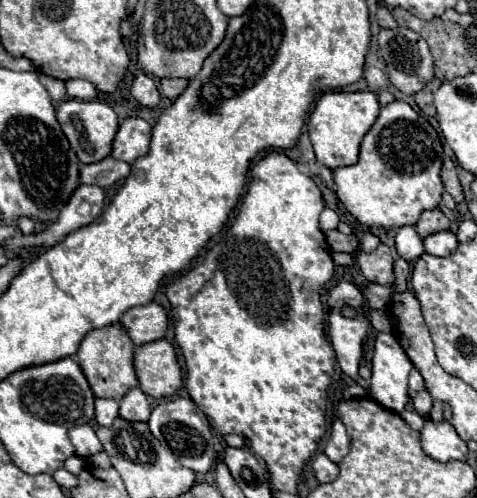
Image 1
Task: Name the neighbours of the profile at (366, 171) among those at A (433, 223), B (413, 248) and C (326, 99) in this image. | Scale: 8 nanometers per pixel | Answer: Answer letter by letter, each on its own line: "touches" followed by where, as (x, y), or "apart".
A: touches (424, 211)
B: touches (404, 225)
C: touches (360, 143)

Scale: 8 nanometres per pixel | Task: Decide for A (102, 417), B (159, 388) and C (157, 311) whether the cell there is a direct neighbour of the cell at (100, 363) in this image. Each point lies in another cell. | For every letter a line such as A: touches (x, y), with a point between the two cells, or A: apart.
A: touches (107, 398)
B: touches (133, 367)
C: touches (127, 334)

